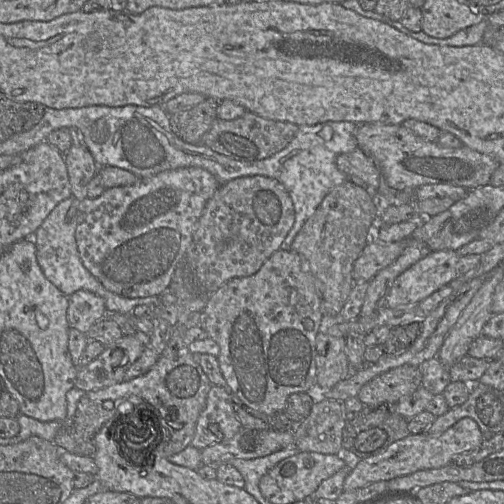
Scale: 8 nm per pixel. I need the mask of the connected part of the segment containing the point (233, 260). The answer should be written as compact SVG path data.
M259 175L230 180L221 184L208 200L198 220L183 262L194 275L197 287L206 294L212 294L234 278L254 275L274 252L280 250L294 220L293 202L284 186L277 180Z

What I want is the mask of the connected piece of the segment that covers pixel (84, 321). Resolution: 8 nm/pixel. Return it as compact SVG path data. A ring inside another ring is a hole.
M79 290L69 296L68 322L70 328L87 334L90 328L106 315L105 301L99 295Z

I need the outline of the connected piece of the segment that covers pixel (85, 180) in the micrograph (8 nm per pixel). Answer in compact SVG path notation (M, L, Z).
M74 145L64 154L71 185L71 193L81 201L87 198L87 186L96 176L99 165L95 162L89 149Z

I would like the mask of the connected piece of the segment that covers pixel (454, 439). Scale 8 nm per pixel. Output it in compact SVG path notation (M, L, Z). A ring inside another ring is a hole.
M463 418L439 436L427 433L410 434L392 443L384 452L359 460L344 481L343 490L363 488L375 482L390 481L421 470L437 469L450 465L461 454L477 449L482 443L482 434L477 423L471 418Z

